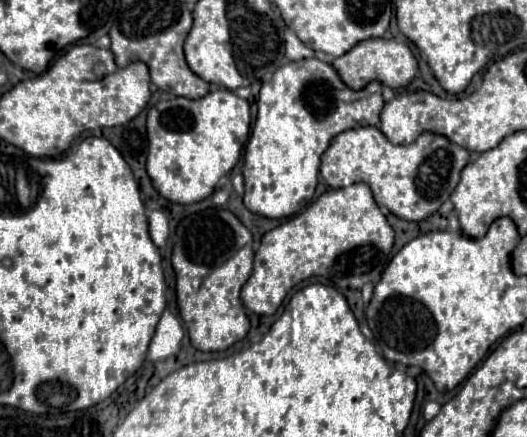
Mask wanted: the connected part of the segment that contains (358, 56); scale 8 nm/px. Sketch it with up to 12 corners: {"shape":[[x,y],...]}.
{"shape":[[368,39],[332,61],[350,89],[410,85],[418,61],[406,43]]}

